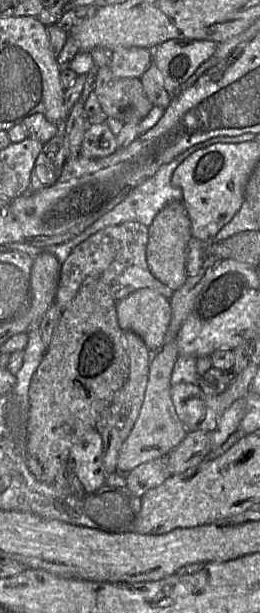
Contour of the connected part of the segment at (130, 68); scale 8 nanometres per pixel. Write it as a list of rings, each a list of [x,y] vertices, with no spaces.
[[[116,48],[112,51],[110,68],[122,78],[141,78],[152,62],[152,51],[146,48]]]

